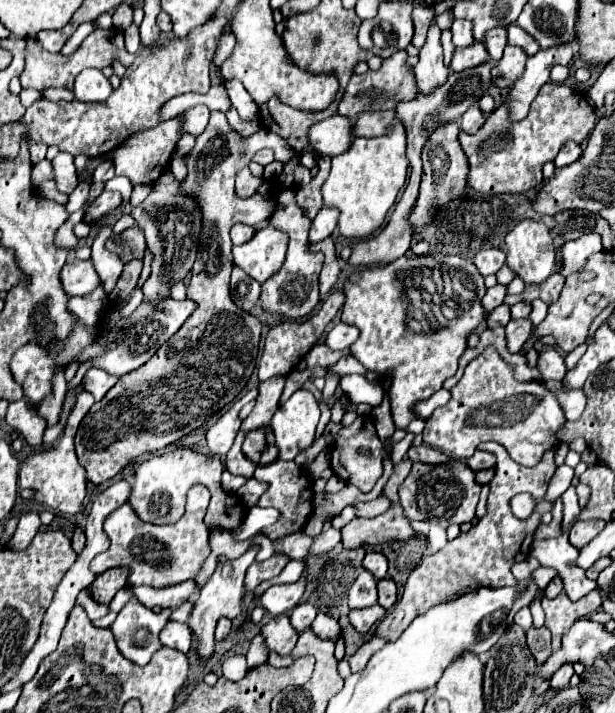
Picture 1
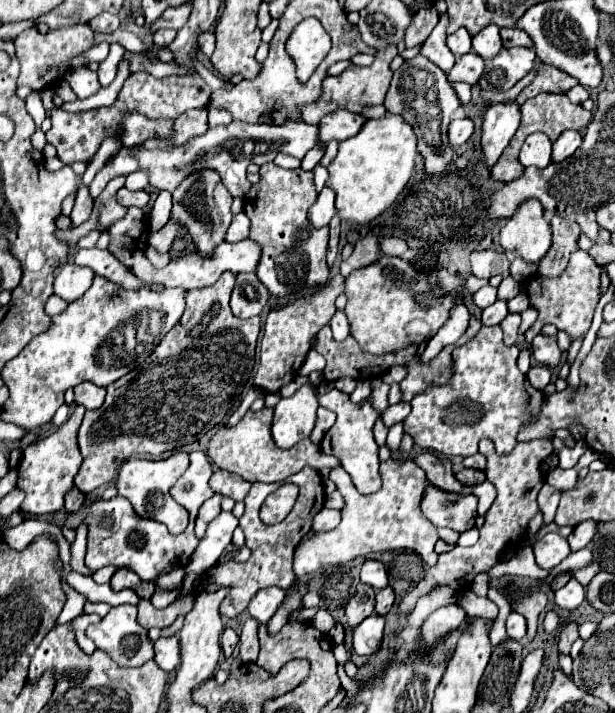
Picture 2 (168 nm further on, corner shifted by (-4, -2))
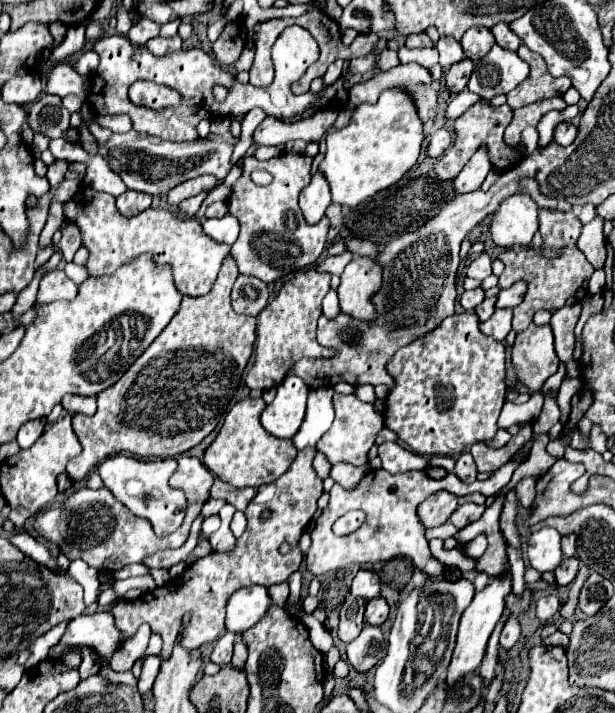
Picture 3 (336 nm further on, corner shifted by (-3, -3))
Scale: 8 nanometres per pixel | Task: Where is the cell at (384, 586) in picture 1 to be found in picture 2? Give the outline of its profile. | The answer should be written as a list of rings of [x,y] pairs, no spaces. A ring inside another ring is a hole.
[[[384,587],[384,591],[376,593],[376,613],[378,615],[386,615],[390,611],[394,603],[394,589],[392,587]]]

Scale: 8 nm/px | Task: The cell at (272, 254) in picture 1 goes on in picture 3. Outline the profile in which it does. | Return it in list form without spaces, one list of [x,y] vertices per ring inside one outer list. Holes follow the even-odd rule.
[[[79,186],[79,192],[65,202],[63,214],[67,222],[73,222],[81,232],[81,244],[89,250],[85,268],[89,276],[105,276],[115,272],[123,264],[123,256],[137,256],[141,252],[153,252],[161,264],[171,264],[175,274],[175,286],[181,294],[203,296],[211,290],[221,262],[229,256],[229,246],[207,238],[201,224],[195,218],[185,218],[165,208],[147,208],[133,218],[125,218],[115,208],[115,198],[105,192],[97,192],[91,186]]]

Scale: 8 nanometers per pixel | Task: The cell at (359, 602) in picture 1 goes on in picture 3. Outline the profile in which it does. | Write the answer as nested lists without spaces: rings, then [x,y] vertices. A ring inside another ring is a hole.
[[[347,596],[341,604],[341,618],[337,628],[337,638],[345,644],[355,640],[363,628],[363,612],[365,612],[365,600],[355,600],[353,596]]]

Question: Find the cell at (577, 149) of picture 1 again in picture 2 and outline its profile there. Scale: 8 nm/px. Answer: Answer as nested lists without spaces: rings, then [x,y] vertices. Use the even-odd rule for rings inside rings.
[[[564,131],[560,135],[560,139],[554,143],[552,161],[554,163],[560,163],[560,161],[572,157],[574,151],[580,147],[580,143],[582,143],[582,135],[578,131]]]

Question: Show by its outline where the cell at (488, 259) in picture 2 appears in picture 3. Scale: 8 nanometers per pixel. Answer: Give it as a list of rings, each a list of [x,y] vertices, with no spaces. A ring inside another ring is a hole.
[[[483,252],[479,254],[469,266],[467,266],[467,276],[475,278],[475,280],[485,280],[487,276],[491,276],[491,258]]]

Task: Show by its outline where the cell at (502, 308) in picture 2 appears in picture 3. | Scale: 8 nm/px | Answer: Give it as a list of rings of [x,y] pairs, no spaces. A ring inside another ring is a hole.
[[[491,296],[491,298],[485,298],[477,308],[475,308],[475,314],[479,316],[479,320],[483,322],[483,320],[487,320],[493,312],[495,312],[495,296]]]

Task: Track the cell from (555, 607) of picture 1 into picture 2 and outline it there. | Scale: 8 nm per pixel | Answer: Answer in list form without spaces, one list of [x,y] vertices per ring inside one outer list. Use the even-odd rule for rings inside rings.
[[[550,609],[546,613],[546,617],[544,617],[544,629],[546,629],[546,633],[554,633],[560,627],[560,623],[562,623],[562,617],[560,617],[558,609]]]

